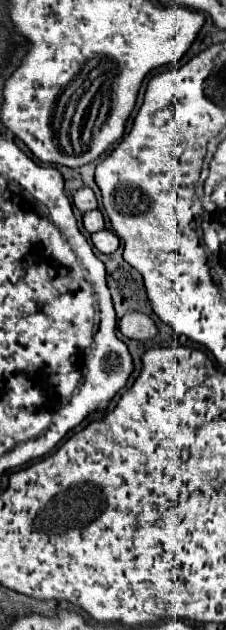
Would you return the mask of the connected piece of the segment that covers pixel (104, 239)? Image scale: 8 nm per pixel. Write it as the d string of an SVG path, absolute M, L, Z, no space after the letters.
M104 229L104 231L92 235L92 243L102 253L114 253L118 249L118 245L120 245L120 239L112 231Z

